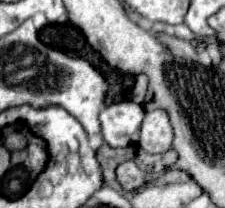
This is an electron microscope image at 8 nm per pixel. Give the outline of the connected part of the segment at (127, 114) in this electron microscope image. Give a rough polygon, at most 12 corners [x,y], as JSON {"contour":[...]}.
{"contour":[[122,100],[100,111],[110,147],[138,143],[144,107]]}

